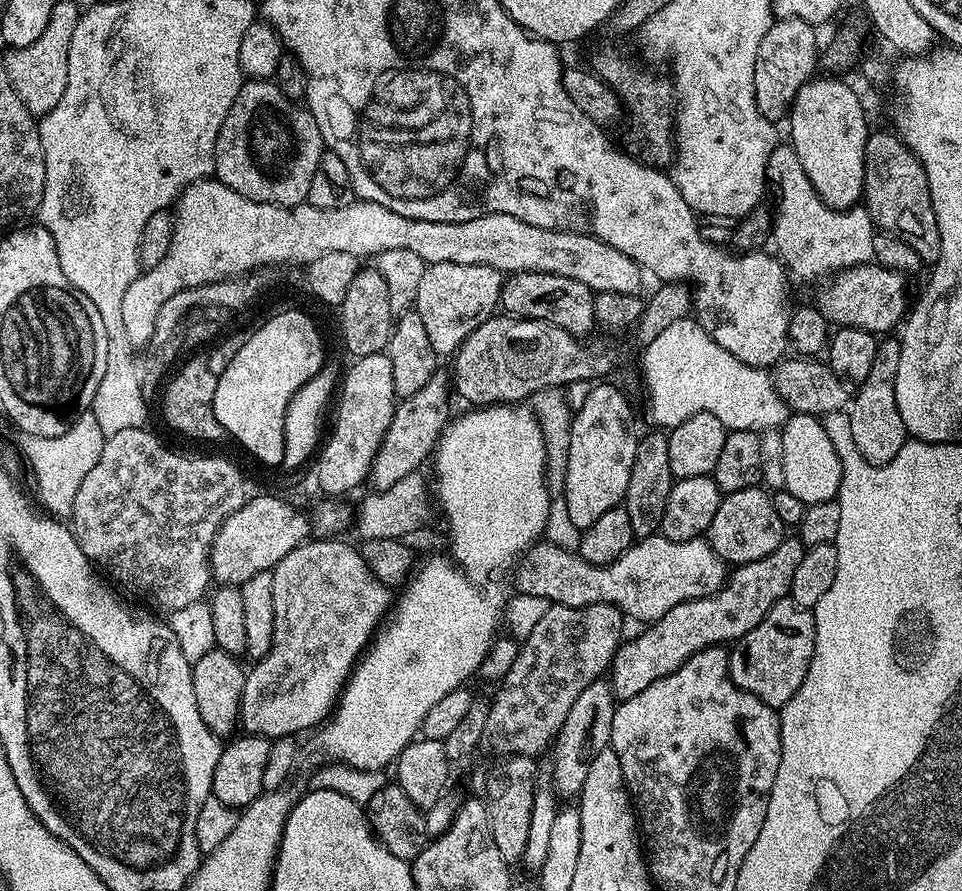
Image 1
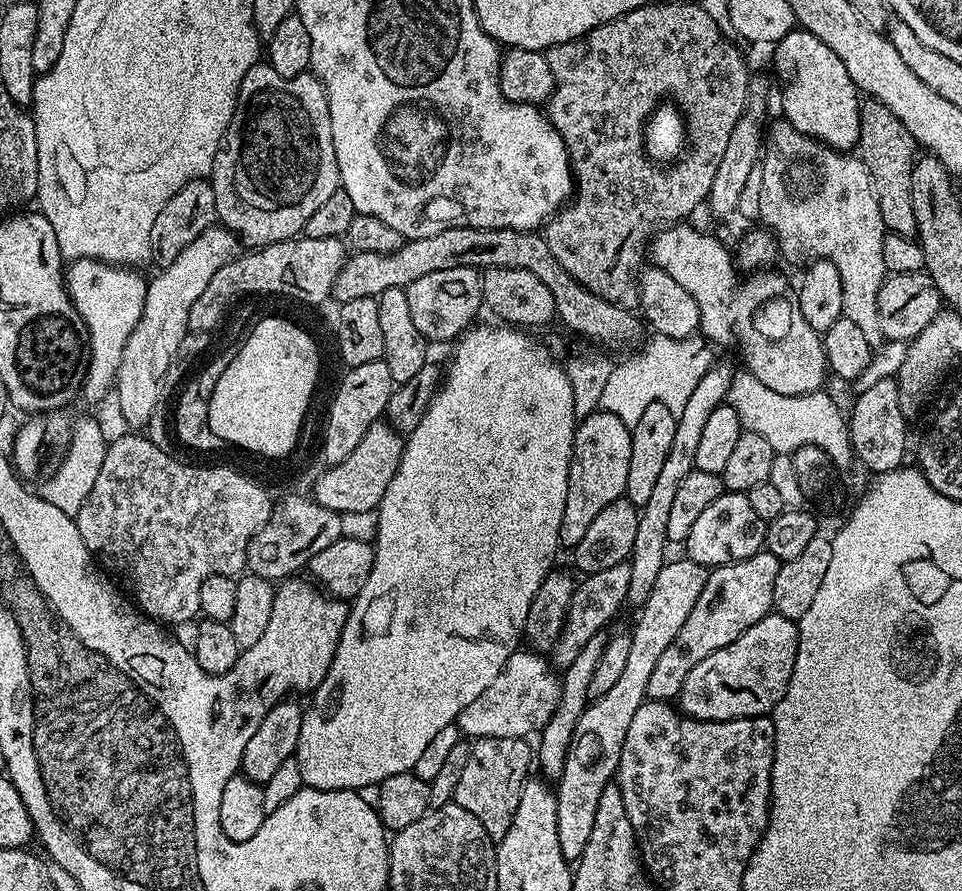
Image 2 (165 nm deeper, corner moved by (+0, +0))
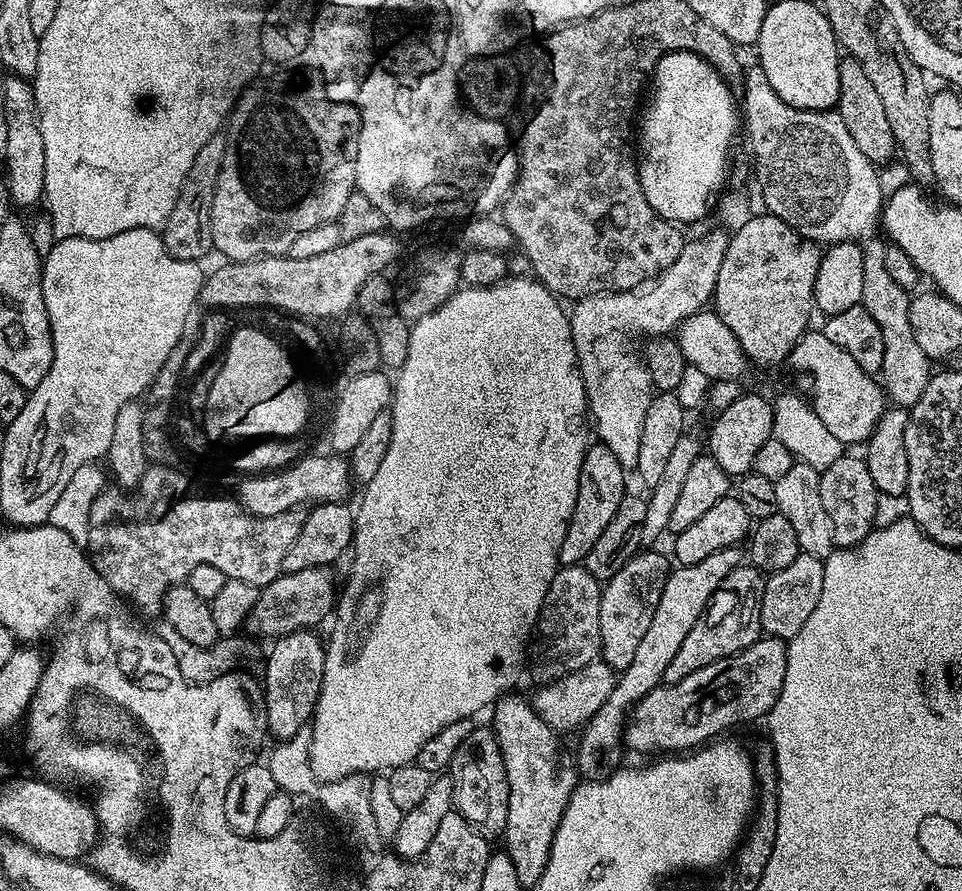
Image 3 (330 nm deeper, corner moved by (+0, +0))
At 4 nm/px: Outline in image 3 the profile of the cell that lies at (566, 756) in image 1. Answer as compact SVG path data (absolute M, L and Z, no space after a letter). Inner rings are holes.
M640 550L635 556L614 574L603 585L598 610L598 626L600 627L600 655L617 674L624 672L626 666L634 659L634 653L646 635L650 622L654 618L654 610L658 610L658 598L662 598L662 586L666 586L666 578L670 571L670 560L659 550Z

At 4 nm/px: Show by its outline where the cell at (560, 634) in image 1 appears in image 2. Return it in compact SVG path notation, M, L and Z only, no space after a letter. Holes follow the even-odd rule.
M629 561L619 563L618 566L610 566L610 570L600 570L589 573L578 583L571 598L570 610L563 632L556 640L556 646L552 650L552 662L559 669L566 669L587 644L589 638L603 631L606 625L627 603L628 587L630 585Z

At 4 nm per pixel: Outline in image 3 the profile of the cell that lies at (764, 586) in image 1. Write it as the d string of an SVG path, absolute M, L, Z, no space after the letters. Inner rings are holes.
M751 566L730 570L730 574L722 578L722 586L718 586L718 590L712 595L704 617L694 626L694 630L690 630L690 634L686 634L678 654L674 654L670 666L666 669L664 683L682 682L682 678L694 674L694 670L702 670L710 666L710 662L718 662L722 658L738 654L760 639L760 611L765 579L765 573Z

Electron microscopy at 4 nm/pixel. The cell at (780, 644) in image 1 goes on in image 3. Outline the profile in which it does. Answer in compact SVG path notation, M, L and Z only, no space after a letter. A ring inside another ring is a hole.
M761 635L749 648L733 656L722 658L718 662L710 662L702 670L694 670L682 682L677 684L663 683L650 690L646 698L642 698L632 706L626 717L623 743L628 744L636 752L660 752L656 754L680 754L685 750L695 750L719 737L727 728L735 724L744 724L747 720L767 717L768 711L778 702L782 694L782 682L786 682L786 658L788 645L777 636Z

